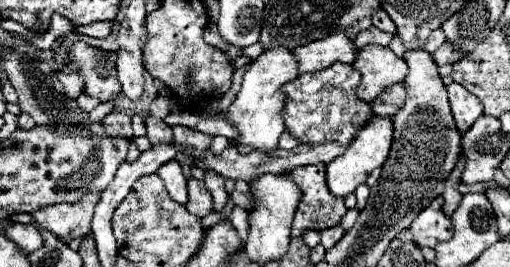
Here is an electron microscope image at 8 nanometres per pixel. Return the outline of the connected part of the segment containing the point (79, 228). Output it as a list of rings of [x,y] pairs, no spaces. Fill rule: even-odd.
[[[83,197],[77,205],[51,205],[49,209],[39,209],[31,213],[39,229],[53,233],[61,241],[79,239],[89,235],[93,209],[99,201],[97,197]]]

